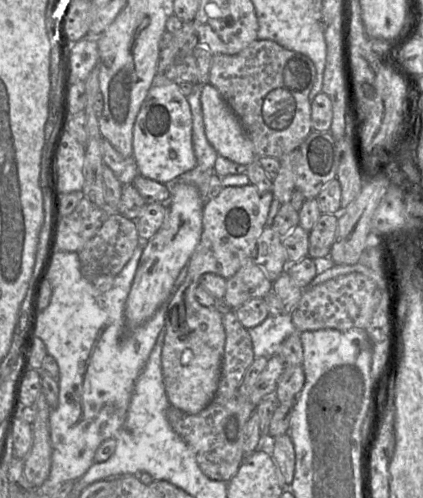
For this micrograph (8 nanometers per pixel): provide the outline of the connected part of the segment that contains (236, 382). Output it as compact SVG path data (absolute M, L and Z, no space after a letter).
M235 309L221 310L226 340L218 389L210 404L198 414L187 414L170 405L166 418L171 428L194 453L201 471L210 479L229 482L244 460L243 445L245 426L256 406L265 397L273 396L278 379L285 367L278 355L268 358L265 369L260 373L249 397L239 395L238 389L243 376L255 359L251 337L236 316Z

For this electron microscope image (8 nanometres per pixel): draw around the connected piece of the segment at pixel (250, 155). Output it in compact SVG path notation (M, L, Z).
M209 82L202 85L200 102L206 137L218 155L243 165L257 160L240 121Z

